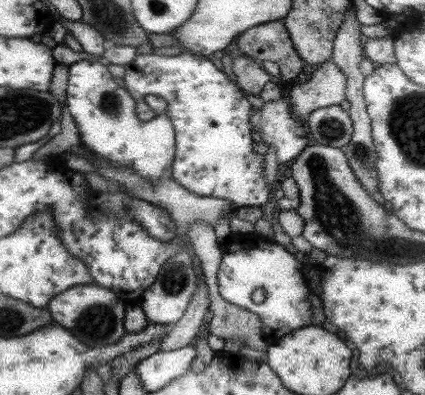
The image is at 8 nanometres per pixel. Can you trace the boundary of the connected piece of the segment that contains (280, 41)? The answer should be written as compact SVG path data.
M281 21L264 22L244 30L238 35L236 45L245 57L258 62L275 62L279 68L279 81L294 79L302 72L304 62L297 56Z

